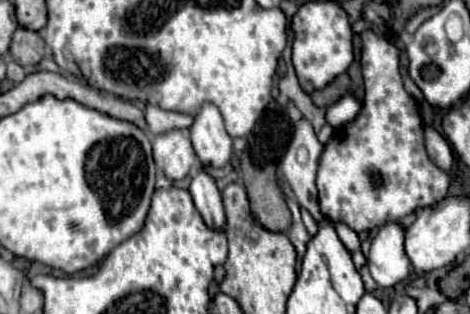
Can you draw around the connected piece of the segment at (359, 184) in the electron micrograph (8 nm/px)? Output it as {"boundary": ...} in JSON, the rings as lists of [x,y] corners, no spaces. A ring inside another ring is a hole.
{"boundary":[[[364,30],[360,38],[364,104],[358,118],[338,128],[324,146],[316,178],[322,214],[332,224],[344,222],[356,234],[440,202],[450,186],[448,172],[438,168],[424,148],[422,118],[414,98],[404,90],[398,48],[372,30]],[[374,172],[382,172],[382,182],[372,180]]]}

